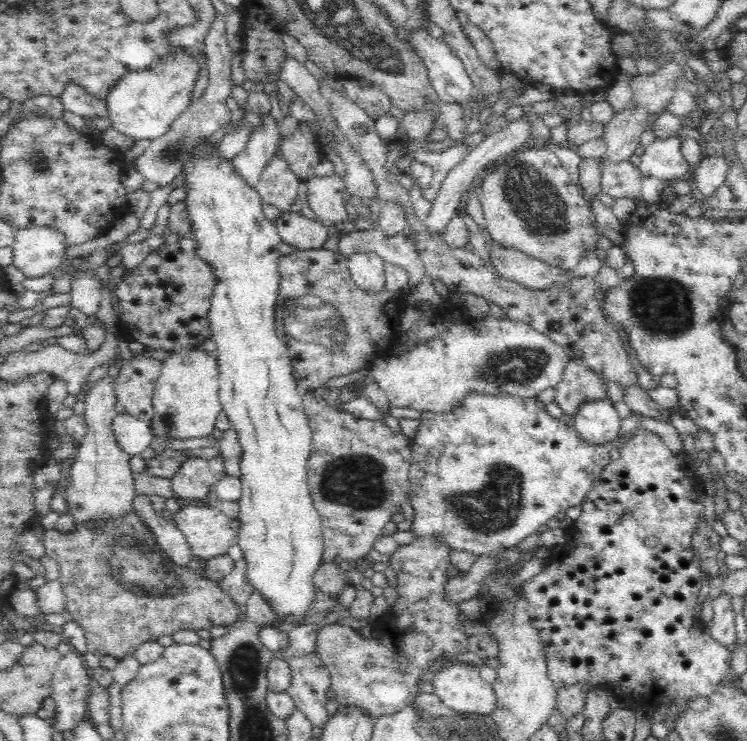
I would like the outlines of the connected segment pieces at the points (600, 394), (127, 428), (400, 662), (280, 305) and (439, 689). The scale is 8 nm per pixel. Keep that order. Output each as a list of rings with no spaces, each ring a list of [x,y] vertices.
[[[572,357],[566,364],[562,380],[556,388],[556,403],[562,411],[576,415],[580,404],[586,400],[600,400],[607,397],[610,379],[604,371],[597,372],[585,364],[580,357]]]
[[[124,412],[114,418],[112,427],[118,445],[130,457],[141,455],[146,448],[154,446],[154,436],[148,421]]]
[[[418,538],[392,554],[389,564],[396,573],[398,598],[375,619],[374,636],[366,637],[339,622],[320,629],[317,655],[330,671],[331,689],[339,705],[360,705],[376,719],[398,712],[414,702],[422,676],[438,658],[470,651],[460,602],[446,595],[450,550],[439,540]]]
[[[308,249],[300,250],[290,253],[288,255],[282,255],[279,260],[279,273],[280,273],[280,288],[279,297],[276,300],[276,306],[274,306],[274,332],[280,337],[281,342],[284,342],[289,350],[290,361],[293,367],[294,381],[299,387],[301,392],[314,392],[323,388],[324,384],[332,378],[347,376],[353,372],[360,371],[361,369],[369,368],[374,364],[374,362],[379,359],[388,359],[388,357],[393,355],[395,347],[400,344],[398,342],[398,334],[400,332],[400,318],[402,314],[408,310],[408,306],[414,308],[420,308],[421,306],[416,304],[413,306],[410,301],[408,301],[407,296],[402,297],[402,295],[390,291],[390,289],[382,289],[381,291],[366,291],[358,285],[356,281],[352,278],[351,272],[348,268],[348,257],[340,254],[338,251],[332,251],[328,249]]]
[[[457,663],[442,669],[432,680],[435,693],[448,708],[470,714],[491,715],[496,710],[496,693],[493,685],[484,681],[480,673],[472,667]]]

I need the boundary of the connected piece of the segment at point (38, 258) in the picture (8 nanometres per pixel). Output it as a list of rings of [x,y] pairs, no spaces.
[[[36,227],[16,229],[11,247],[12,266],[26,278],[42,278],[63,264],[68,246],[61,232]]]

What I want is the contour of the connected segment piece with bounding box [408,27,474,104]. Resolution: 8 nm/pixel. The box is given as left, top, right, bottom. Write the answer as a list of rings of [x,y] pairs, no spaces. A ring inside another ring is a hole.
[[[420,27],[410,32],[408,43],[422,57],[431,85],[440,99],[462,104],[473,95],[473,84],[464,65],[440,39]]]

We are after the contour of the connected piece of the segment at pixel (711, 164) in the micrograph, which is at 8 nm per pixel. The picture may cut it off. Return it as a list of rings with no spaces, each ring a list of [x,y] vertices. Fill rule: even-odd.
[[[710,153],[696,168],[697,187],[706,197],[714,196],[728,174],[728,164],[720,154]]]

